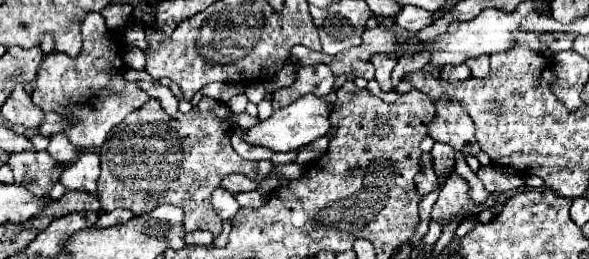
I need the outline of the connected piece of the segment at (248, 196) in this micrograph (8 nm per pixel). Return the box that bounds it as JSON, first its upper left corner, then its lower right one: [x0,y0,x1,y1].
[234,190,264,208]

